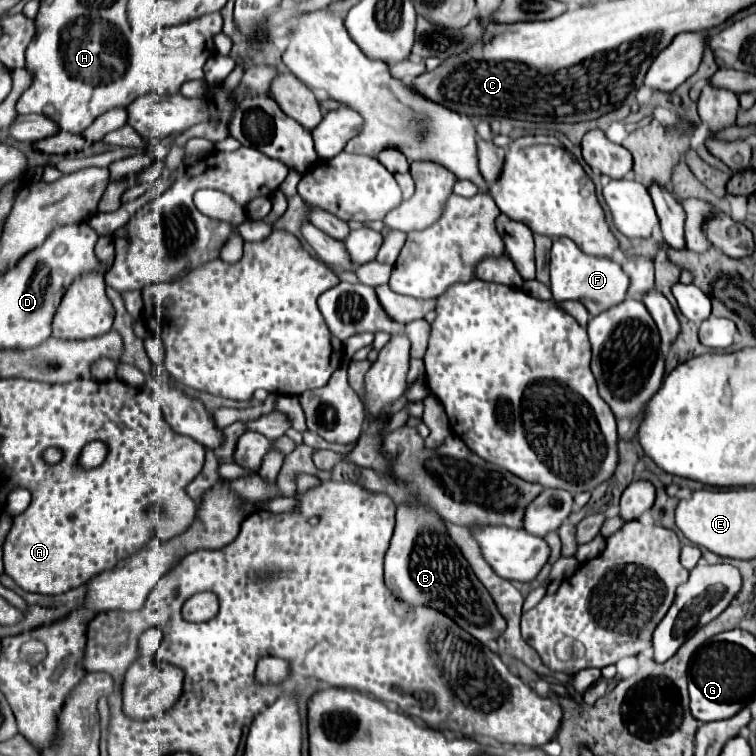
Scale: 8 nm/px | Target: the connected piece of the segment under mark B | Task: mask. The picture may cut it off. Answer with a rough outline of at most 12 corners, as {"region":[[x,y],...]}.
{"region":[[425,506],[397,508],[385,584],[481,644],[505,630]]}

